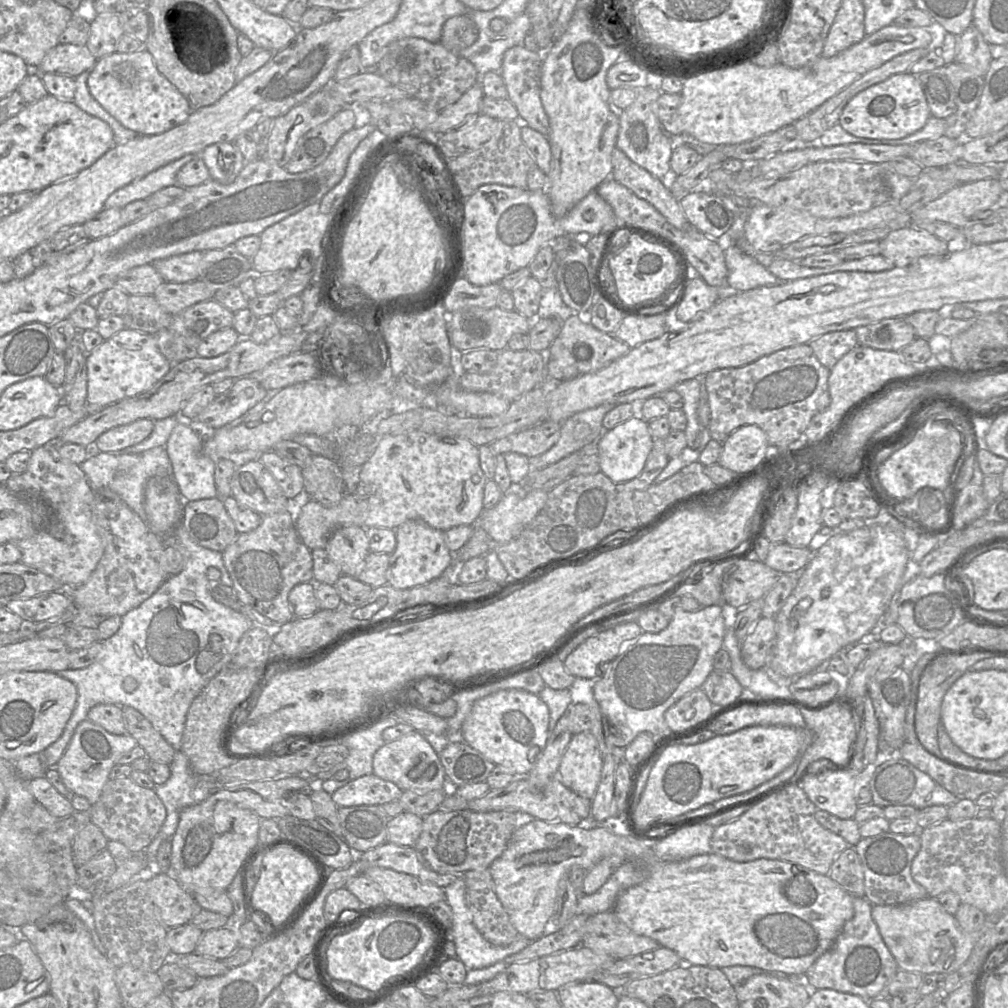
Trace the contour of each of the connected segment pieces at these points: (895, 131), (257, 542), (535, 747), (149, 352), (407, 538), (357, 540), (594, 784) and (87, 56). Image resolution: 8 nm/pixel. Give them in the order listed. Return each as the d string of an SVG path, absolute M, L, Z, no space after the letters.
M904 72L894 74L854 96L843 109L838 123L855 137L895 140L923 128L929 117L929 107L917 76Z
M290 510L262 516L260 525L250 532L238 533L222 556L239 601L281 624L294 618L288 601L293 587L314 582L312 551L300 539Z
M518 689L499 690L476 700L462 724L465 742L514 776L526 776L541 756L549 736L550 713L538 695Z
M124 328L110 339L104 340L98 348L87 354L87 405L91 406L91 412L93 412L126 398L145 393L168 374L172 365L159 350L154 335Z
M416 520L395 529L396 548L389 558L387 584L398 590L410 589L438 579L448 571L454 564L454 554L445 544L444 532Z
M345 526L336 529L325 547L329 557L338 565L342 575L357 578L370 553L366 528Z
M590 731L572 736L558 768L562 784L577 795L592 799L600 782L603 758Z
M58 44L46 54L39 67L32 71L76 78L92 69L97 60L86 45Z

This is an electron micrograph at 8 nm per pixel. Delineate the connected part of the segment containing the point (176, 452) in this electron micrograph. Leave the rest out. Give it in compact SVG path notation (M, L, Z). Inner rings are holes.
M179 414L179 422L171 432L165 449L172 463L173 479L178 485L184 501L216 498L218 495L214 479L216 461L205 456L202 452L202 448L202 440L196 435L193 429L182 420Z

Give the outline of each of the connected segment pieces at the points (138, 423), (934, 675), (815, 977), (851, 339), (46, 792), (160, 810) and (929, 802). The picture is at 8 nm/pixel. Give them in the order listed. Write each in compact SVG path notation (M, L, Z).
M139 419L103 433L95 441L98 452L113 453L139 444L147 439L154 429L154 420Z
M968 654L961 656L941 656L925 668L918 686L918 698L915 712L915 730L922 746L938 758L943 758L938 744L938 729L941 723L941 704L951 685L977 662L991 658L989 654Z
M865 897L853 898L853 917L845 923L831 948L805 973L810 985L816 989L833 989L857 995L867 1001L885 993L885 987L899 968L872 918L873 906Z
M855 330L833 331L823 334L809 342L820 363L828 369L850 350L858 345Z
M45 776L27 782L36 802L41 803L54 817L65 818L75 811L71 801L61 795Z
M130 777L109 779L98 800L90 806L91 823L96 825L108 840L123 843L132 853L141 853L158 834L166 818L166 808L153 789L136 784Z
M895 757L879 765L870 780L872 804L887 806L912 806L921 810L930 806L951 806L958 798L934 781L928 774L901 757Z

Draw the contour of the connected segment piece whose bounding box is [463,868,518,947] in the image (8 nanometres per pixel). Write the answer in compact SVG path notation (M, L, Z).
M489 868L467 871L463 879L466 904L481 935L489 943L500 947L516 940L518 932L495 893Z

